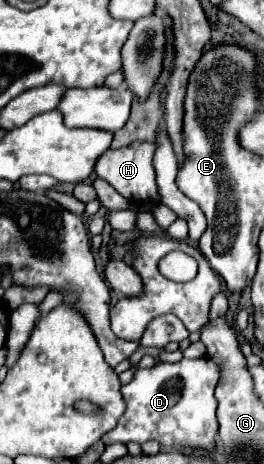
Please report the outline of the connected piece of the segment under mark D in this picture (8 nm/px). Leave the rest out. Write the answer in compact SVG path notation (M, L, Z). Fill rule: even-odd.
M182 358L176 364L158 362L152 368L138 370L134 380L122 386L126 412L118 426L102 436L104 444L158 440L162 446L200 446L214 448L218 434L214 388L220 378L218 366L208 358Z

